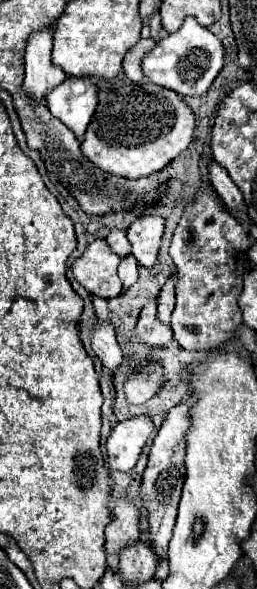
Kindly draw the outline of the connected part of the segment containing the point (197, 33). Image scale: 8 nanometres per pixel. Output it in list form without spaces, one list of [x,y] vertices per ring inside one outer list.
[[[186,17],[176,33],[158,41],[156,47],[144,57],[142,71],[152,83],[172,89],[182,97],[202,95],[208,91],[214,77],[220,73],[224,63],[222,57],[224,57],[224,49],[220,39],[208,29],[204,29],[194,17]]]

